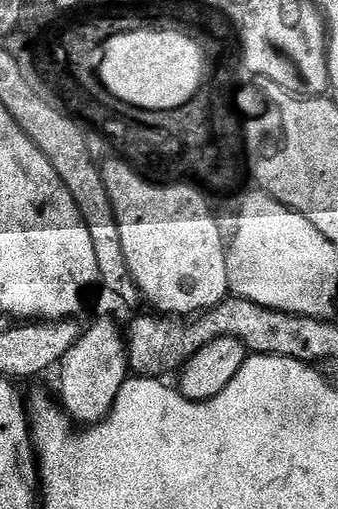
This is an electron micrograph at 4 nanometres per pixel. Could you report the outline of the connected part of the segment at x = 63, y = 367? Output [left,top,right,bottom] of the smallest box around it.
[57,319,129,425]

